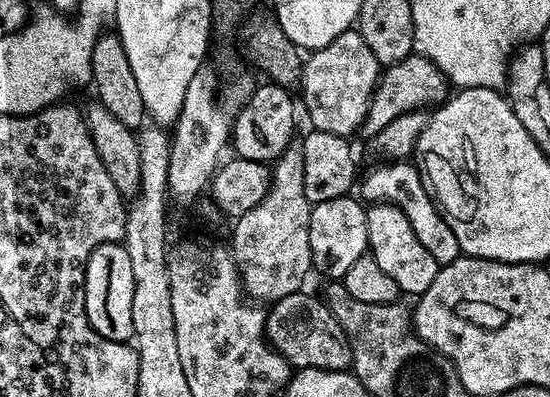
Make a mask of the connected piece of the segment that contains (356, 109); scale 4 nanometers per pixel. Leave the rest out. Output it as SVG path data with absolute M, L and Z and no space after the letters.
M356 28L340 32L332 44L313 51L302 67L300 102L306 105L310 126L315 130L350 136L362 125L370 107L370 97L378 85L380 63L370 45Z

